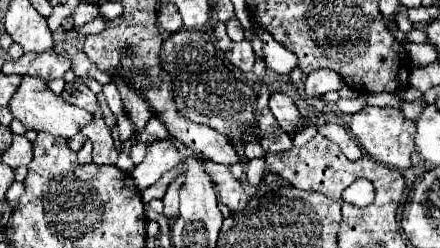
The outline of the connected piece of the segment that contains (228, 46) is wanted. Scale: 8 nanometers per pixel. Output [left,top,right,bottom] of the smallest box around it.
[215,22,255,72]

